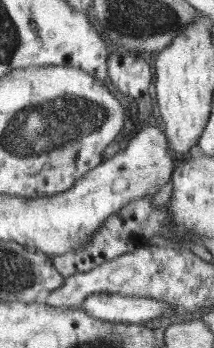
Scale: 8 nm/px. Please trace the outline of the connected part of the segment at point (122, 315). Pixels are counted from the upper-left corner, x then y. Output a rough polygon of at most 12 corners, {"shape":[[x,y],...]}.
{"shape":[[100,292],[82,307],[114,323],[143,323],[169,316],[151,297]]}

